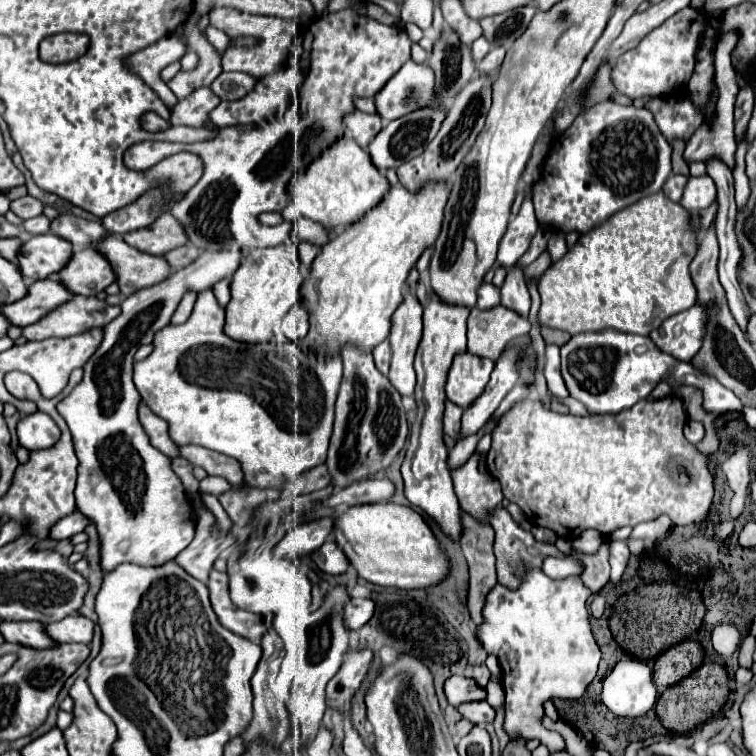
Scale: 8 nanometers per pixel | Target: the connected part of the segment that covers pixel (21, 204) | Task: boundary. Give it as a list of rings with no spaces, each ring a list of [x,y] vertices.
[[[25,195],[11,203],[11,211],[15,215],[19,215],[21,219],[31,219],[31,217],[37,217],[43,213],[43,203],[31,195]]]

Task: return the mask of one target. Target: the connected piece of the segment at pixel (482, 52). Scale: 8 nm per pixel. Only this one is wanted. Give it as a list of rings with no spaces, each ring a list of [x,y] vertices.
[[[479,37],[479,39],[471,45],[471,55],[473,55],[473,61],[475,61],[475,63],[479,63],[479,61],[487,55],[487,51],[489,51],[489,43],[487,43],[483,37]]]

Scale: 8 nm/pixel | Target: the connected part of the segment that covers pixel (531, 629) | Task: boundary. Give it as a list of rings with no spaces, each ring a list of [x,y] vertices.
[[[527,567],[525,571],[517,589],[497,583],[489,591],[477,635],[487,653],[499,659],[503,671],[501,685],[507,697],[505,731],[509,739],[539,739],[551,751],[559,751],[565,743],[559,733],[543,727],[543,703],[551,699],[579,699],[595,679],[601,649],[589,623],[587,599],[593,593],[579,575],[551,579],[541,567]]]

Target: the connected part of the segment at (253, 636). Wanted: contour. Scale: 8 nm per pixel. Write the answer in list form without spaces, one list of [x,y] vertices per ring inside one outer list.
[[[211,571],[211,575],[209,575],[209,599],[211,599],[211,607],[213,607],[219,623],[225,629],[229,629],[231,633],[259,643],[261,637],[267,633],[263,619],[255,613],[239,609],[229,599],[227,581],[229,581],[229,575],[221,573],[221,571]]]

